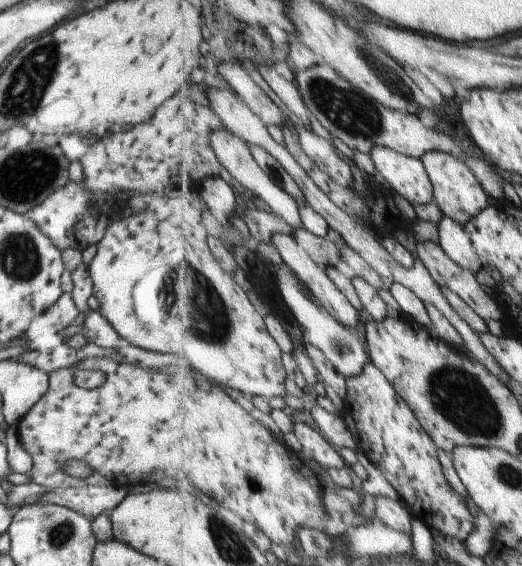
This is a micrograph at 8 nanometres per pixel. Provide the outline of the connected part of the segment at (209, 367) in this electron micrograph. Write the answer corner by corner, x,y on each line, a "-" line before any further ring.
173,191
167,194
160,194
157,201
151,201
139,213
133,213
128,218
112,220
102,234
101,240
95,245
94,257
89,261
87,274
92,282
92,297
98,303
97,312
108,322
108,325
115,329
122,342
126,342
137,348
144,348
159,354
170,354
175,359
175,363
182,365
192,365
196,371
201,371
203,375
208,375
212,381
218,381
220,385
239,390
243,394
262,395
262,397
280,397
286,394
286,369
282,363
282,351
274,337
268,333
264,317
256,311
252,305
248,293
238,285
231,273
228,273
221,262
217,260
209,244
208,229
205,224
205,208
195,198
193,191

